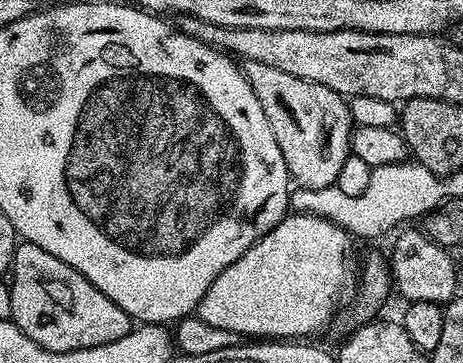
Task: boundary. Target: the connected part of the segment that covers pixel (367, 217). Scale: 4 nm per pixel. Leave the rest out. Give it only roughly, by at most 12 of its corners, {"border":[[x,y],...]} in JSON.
{"border":[[416,163],[373,169],[358,196],[294,187],[294,213],[354,237],[416,221],[446,181]]}

